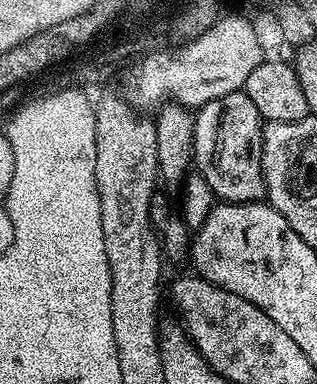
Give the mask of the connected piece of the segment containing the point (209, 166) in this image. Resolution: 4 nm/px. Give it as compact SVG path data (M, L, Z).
M244 90L215 99L195 112L195 170L210 185L213 196L226 203L255 203L265 198L262 173L262 133L265 120L260 118L254 101Z

